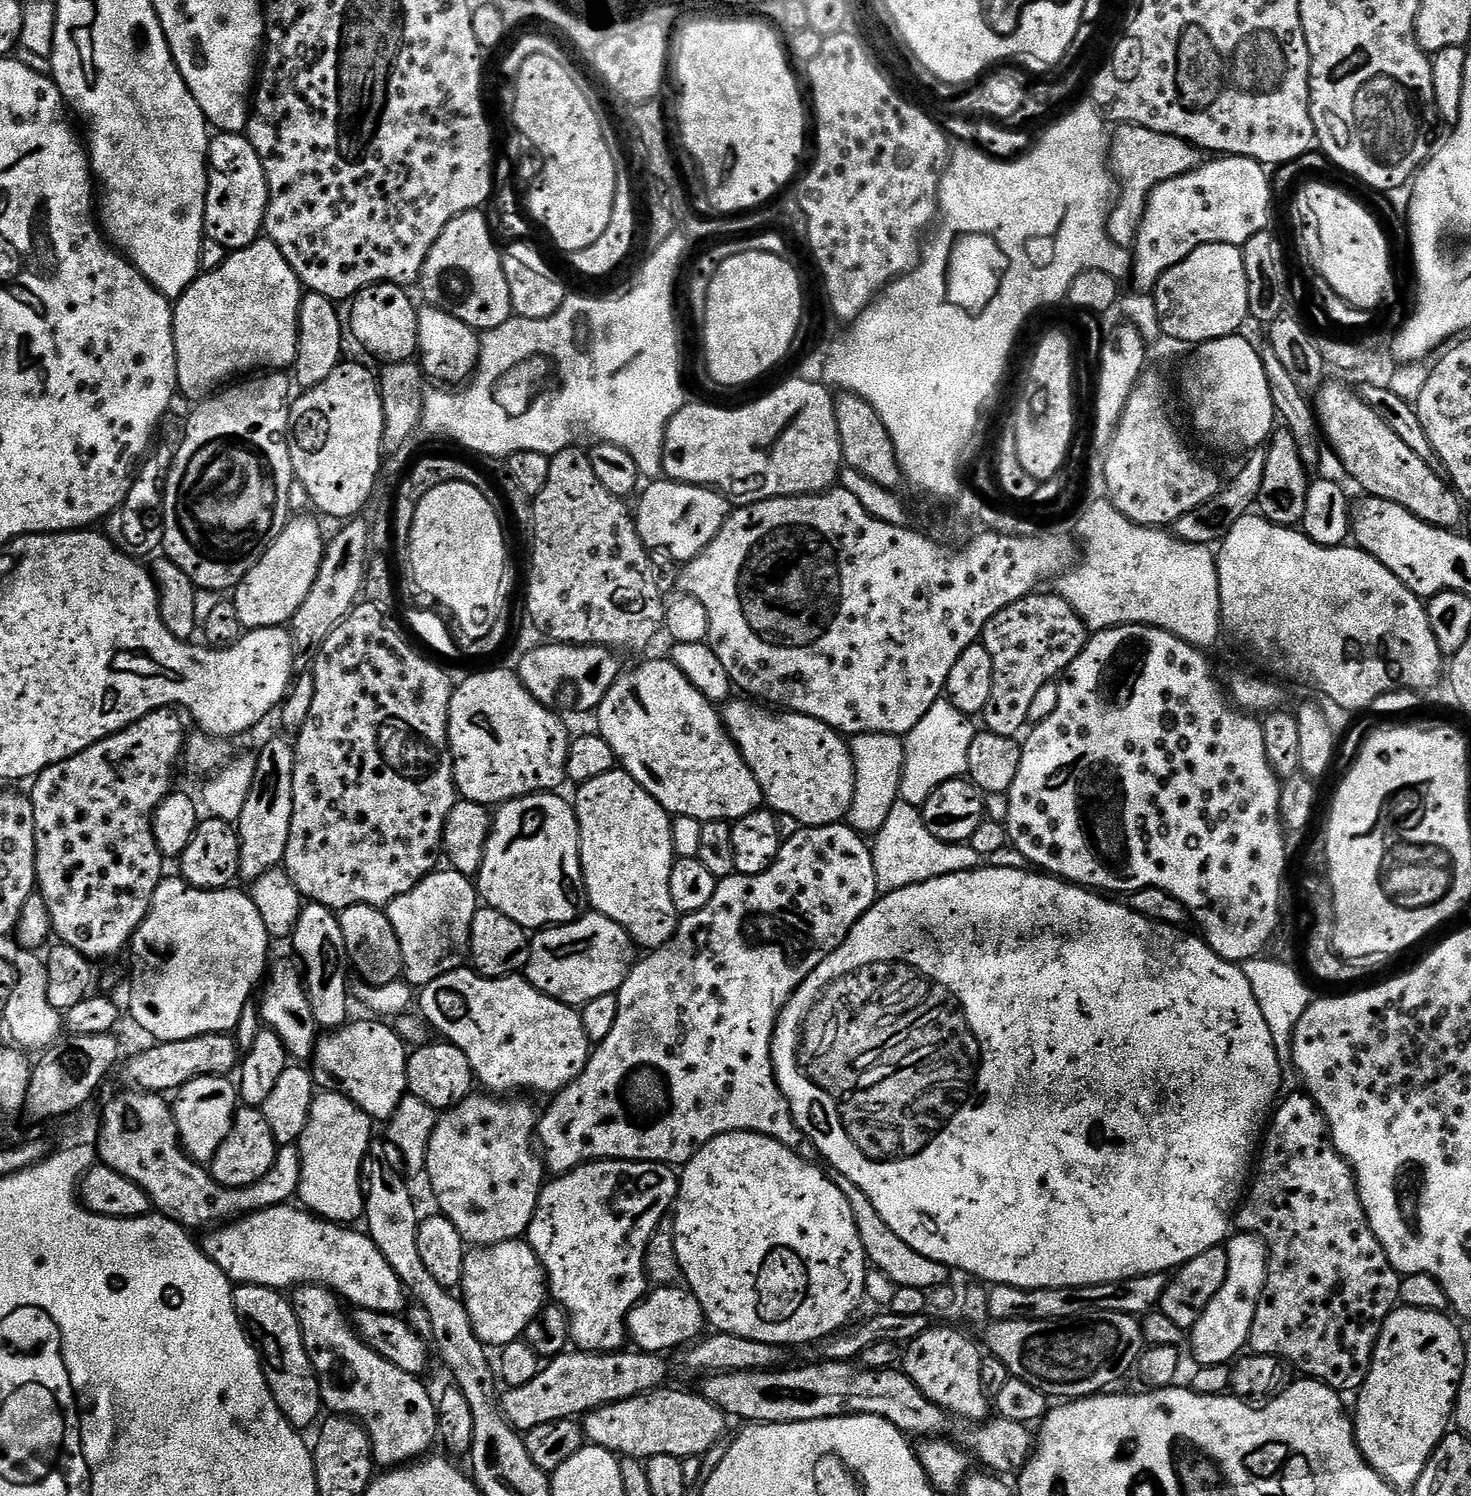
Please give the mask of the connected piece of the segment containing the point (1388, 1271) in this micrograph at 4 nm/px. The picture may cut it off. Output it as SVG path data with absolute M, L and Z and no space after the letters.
M1296 1090L1292 1093L1294 1093L1293 1096L1285 1095L1282 1103L1275 1109L1274 1119L1262 1140L1258 1167L1251 1177L1250 1187L1247 1189L1246 1199L1243 1201L1244 1209L1241 1212L1239 1209L1234 1216L1235 1227L1237 1224L1240 1227L1237 1229L1241 1233L1258 1236L1268 1245L1268 1277L1264 1287L1264 1297L1258 1302L1258 1310L1254 1314L1254 1326L1250 1330L1248 1348L1257 1356L1277 1356L1291 1365L1295 1371L1297 1368L1300 1374L1318 1380L1327 1388L1333 1388L1338 1393L1355 1393L1364 1385L1368 1371L1372 1368L1372 1355L1376 1349L1376 1340L1380 1336L1384 1319L1400 1304L1402 1276L1390 1262L1386 1250L1382 1250L1382 1246L1370 1226L1368 1216L1360 1201L1360 1191L1356 1188L1356 1174L1352 1167L1344 1161L1342 1154L1338 1154L1332 1141L1332 1135L1328 1132L1328 1124L1324 1120L1322 1110L1314 1103L1311 1096L1303 1091Z

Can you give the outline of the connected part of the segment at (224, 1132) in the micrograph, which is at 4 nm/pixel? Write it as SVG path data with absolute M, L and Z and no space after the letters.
M227 1075L199 1076L175 1093L174 1111L178 1134L180 1135L180 1143L184 1145L184 1151L187 1152L188 1157L195 1160L197 1164L207 1165L211 1162L214 1154L218 1154L218 1146L222 1146L222 1142L226 1142L226 1138L232 1129L232 1123L236 1117L238 1107L238 1088L233 1081L231 1084L228 1079Z

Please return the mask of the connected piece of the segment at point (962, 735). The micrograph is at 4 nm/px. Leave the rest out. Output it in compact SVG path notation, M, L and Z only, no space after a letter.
M946 698L936 700L918 725L904 738L904 774L900 779L899 799L908 805L923 807L926 798L943 782L959 779L968 770L970 744L978 731L975 721Z

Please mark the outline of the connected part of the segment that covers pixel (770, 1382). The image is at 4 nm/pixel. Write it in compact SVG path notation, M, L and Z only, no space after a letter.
M846 1360L817 1361L816 1364L786 1370L765 1370L763 1372L740 1371L713 1373L698 1388L709 1402L718 1405L727 1417L738 1416L744 1422L762 1424L797 1424L802 1421L818 1421L834 1416L877 1416L890 1422L899 1432L915 1438L940 1438L952 1428L953 1417L940 1408L899 1367L872 1370L856 1362Z

